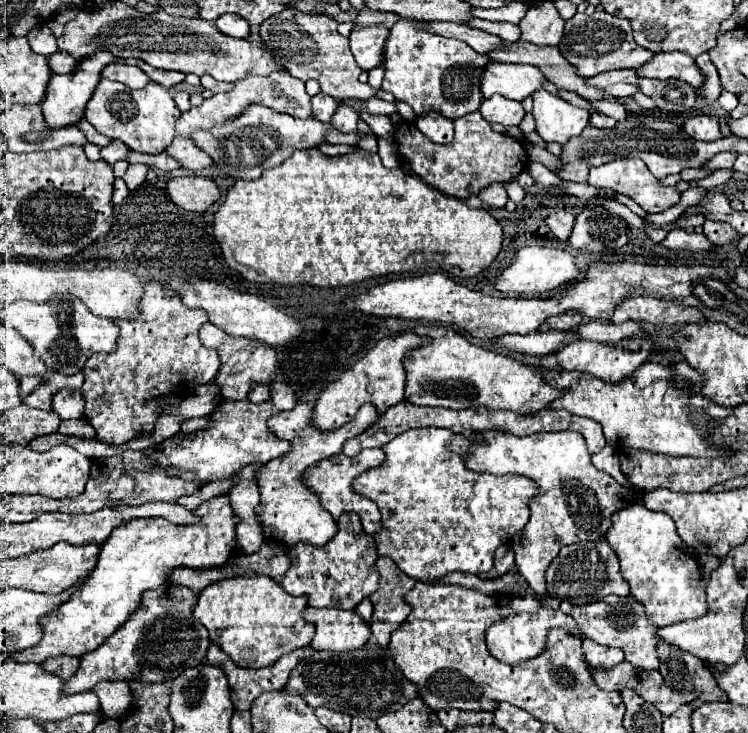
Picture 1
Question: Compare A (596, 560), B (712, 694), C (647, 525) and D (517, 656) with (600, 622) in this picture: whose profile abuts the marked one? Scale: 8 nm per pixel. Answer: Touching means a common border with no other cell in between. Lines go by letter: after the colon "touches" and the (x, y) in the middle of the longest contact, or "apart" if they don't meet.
A: touches (602, 598)
B: touches (657, 654)
C: touches (644, 610)
D: touches (576, 624)

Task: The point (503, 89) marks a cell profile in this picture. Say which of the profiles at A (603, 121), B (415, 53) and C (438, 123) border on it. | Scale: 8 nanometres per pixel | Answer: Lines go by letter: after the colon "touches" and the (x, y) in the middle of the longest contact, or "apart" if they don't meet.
A: apart
B: touches (480, 80)
C: apart

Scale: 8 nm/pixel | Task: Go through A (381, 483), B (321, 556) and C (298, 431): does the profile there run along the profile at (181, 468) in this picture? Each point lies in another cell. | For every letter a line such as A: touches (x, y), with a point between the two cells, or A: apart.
A: apart
B: apart
C: touches (277, 436)

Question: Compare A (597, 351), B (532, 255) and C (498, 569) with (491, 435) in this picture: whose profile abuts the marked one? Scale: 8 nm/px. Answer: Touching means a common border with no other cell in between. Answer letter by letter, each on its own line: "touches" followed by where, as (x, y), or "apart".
A: apart
B: apart
C: touches (514, 555)

